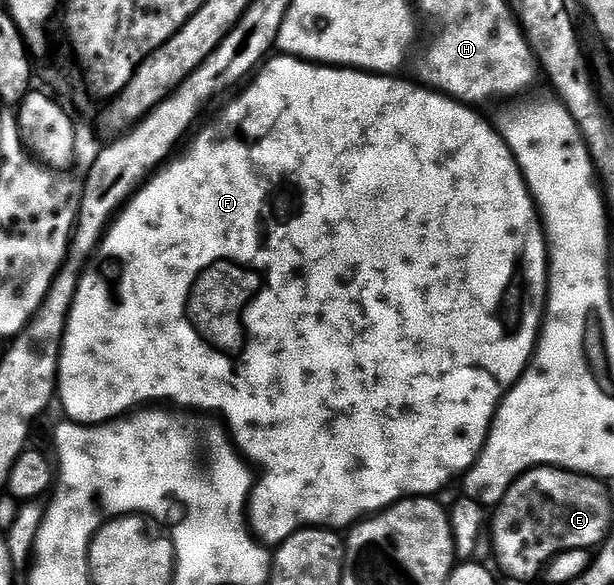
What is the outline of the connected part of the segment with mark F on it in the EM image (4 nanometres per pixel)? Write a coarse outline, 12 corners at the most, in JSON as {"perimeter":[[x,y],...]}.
{"perimeter":[[271,56],[57,402],[222,418],[278,547],[467,473],[547,235],[434,88]]}

